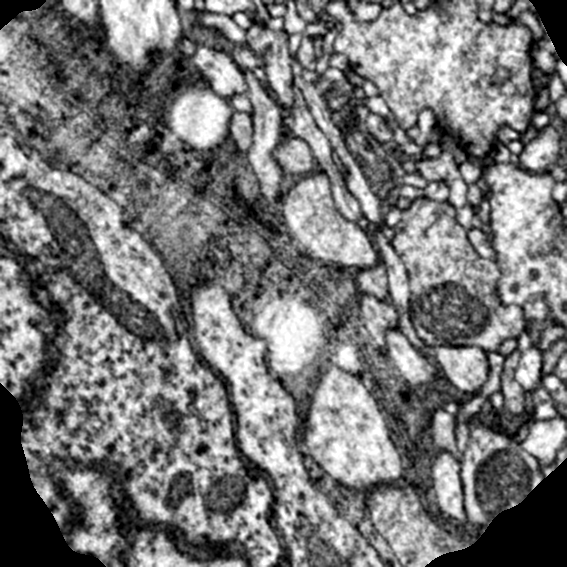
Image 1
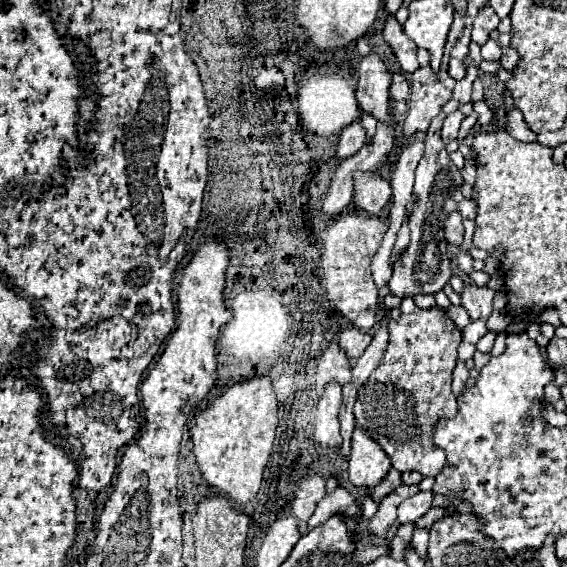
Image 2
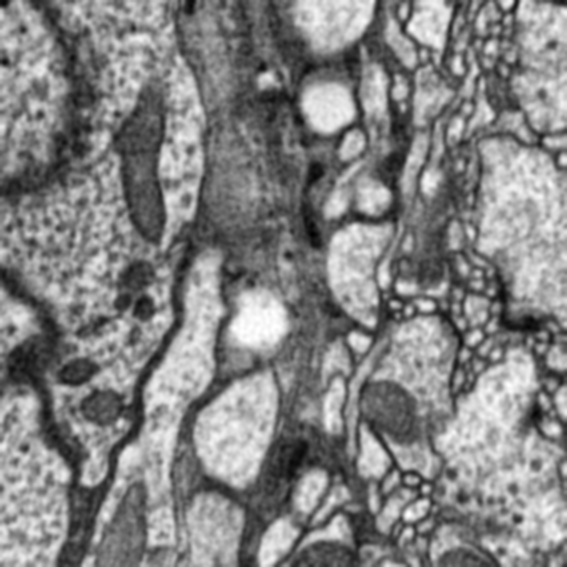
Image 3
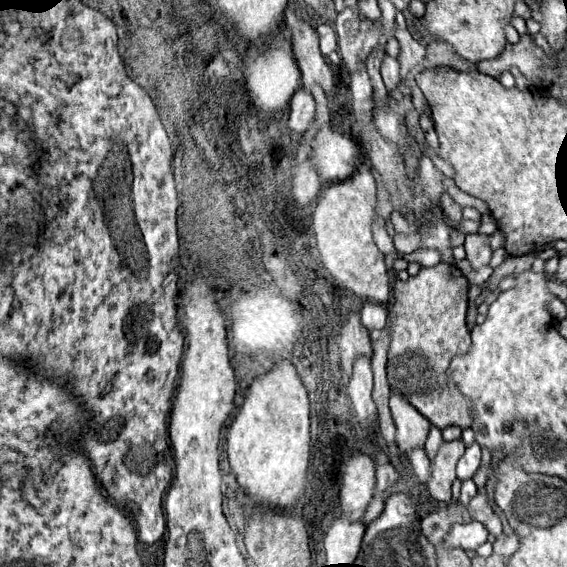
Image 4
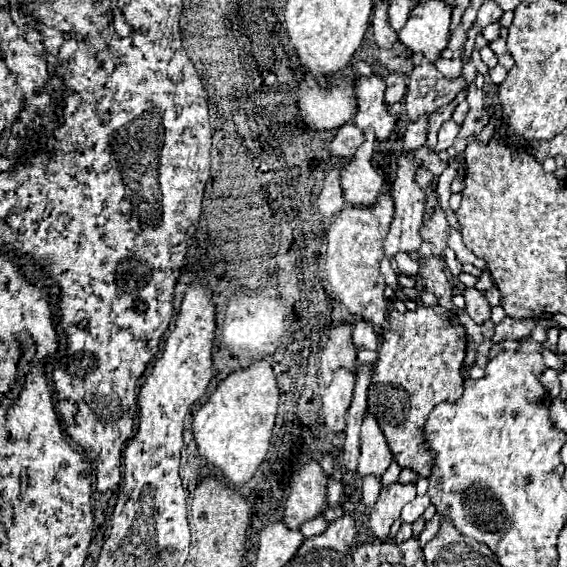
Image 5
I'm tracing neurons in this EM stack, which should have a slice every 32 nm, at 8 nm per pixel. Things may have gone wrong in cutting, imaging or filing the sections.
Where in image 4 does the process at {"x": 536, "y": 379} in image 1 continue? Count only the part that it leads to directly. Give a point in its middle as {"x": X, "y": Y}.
{"x": 467, "y": 468}

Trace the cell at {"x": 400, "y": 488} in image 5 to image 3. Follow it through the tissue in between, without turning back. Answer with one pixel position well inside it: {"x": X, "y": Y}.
{"x": 384, "y": 523}

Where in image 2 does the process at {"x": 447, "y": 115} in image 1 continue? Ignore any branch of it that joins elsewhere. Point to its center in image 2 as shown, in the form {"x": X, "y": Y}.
{"x": 545, "y": 217}

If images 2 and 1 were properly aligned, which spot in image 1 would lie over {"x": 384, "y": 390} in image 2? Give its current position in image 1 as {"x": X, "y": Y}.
{"x": 429, "y": 299}

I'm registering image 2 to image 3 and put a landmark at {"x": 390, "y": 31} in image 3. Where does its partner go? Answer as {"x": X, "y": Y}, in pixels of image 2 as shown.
{"x": 389, "y": 33}

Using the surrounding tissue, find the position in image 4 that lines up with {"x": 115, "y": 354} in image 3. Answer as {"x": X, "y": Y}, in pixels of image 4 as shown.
{"x": 136, "y": 401}

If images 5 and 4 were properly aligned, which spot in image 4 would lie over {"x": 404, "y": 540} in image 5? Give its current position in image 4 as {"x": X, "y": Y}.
{"x": 470, "y": 497}

